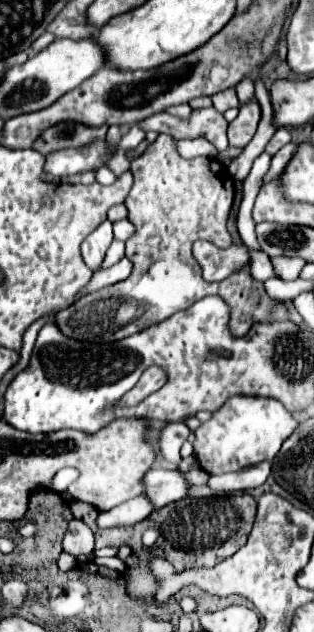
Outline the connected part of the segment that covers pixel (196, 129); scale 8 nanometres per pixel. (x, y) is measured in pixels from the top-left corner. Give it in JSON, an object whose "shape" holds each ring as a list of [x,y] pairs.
{"shape":[[[215,108],[193,110],[189,118],[177,118],[167,112],[153,114],[137,124],[141,130],[149,132],[167,132],[175,138],[195,138],[205,136],[219,152],[227,150],[227,120]]]}

